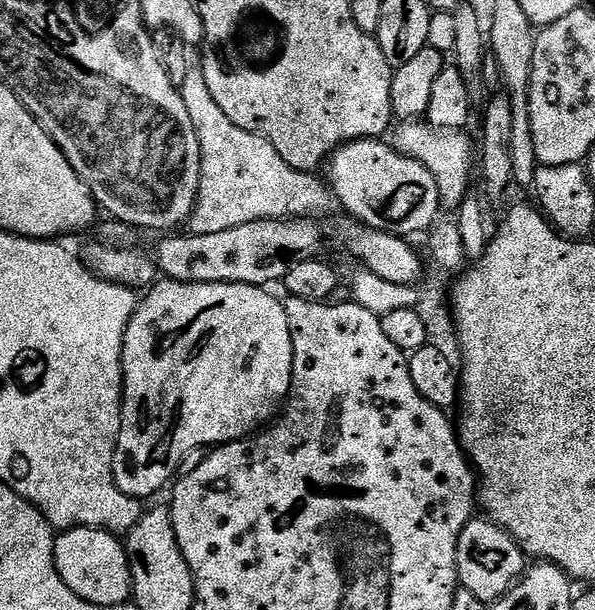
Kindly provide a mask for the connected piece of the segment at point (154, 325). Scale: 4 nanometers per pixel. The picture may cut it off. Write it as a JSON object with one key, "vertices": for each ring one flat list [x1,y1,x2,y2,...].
{"vertices":[[160,279,139,298,134,315,124,332,124,395,120,398,120,434,116,440,116,454,112,464,116,485,126,495,137,499,154,496,164,484,167,486,177,476,176,468,178,463,182,463,182,455,195,448,219,447,232,441,242,441,245,437,255,434,265,423,271,422,274,414,283,406,292,386,294,343,288,316,284,310,284,301,268,292,272,291,258,285,242,283,186,283]]}

